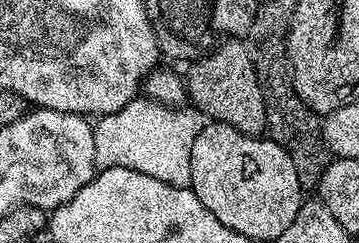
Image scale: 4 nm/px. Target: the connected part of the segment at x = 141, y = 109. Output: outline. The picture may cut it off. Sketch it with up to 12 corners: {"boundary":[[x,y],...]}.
{"boundary":[[133,99],[93,124],[99,168],[189,187],[204,116]]}

